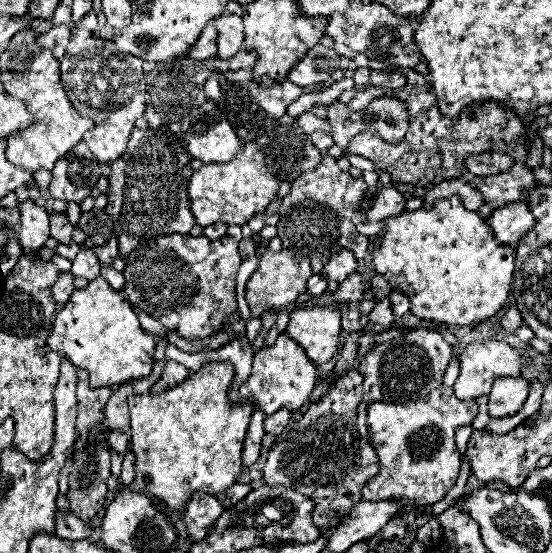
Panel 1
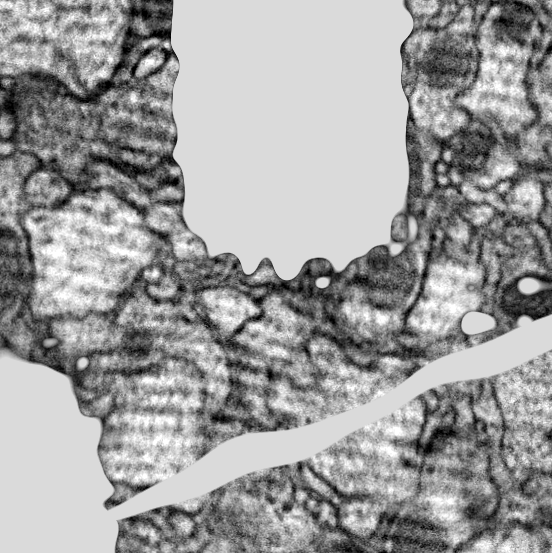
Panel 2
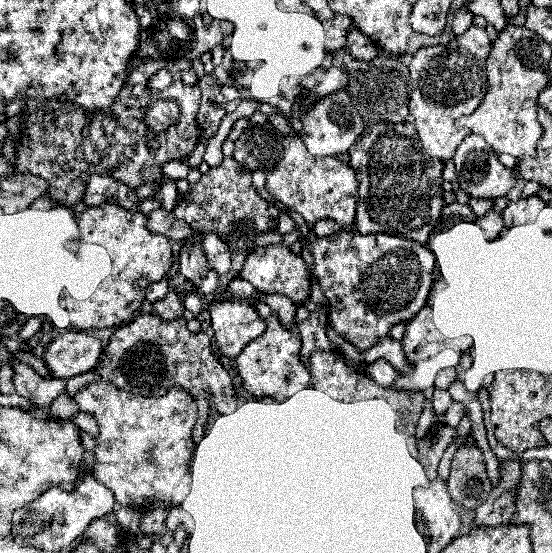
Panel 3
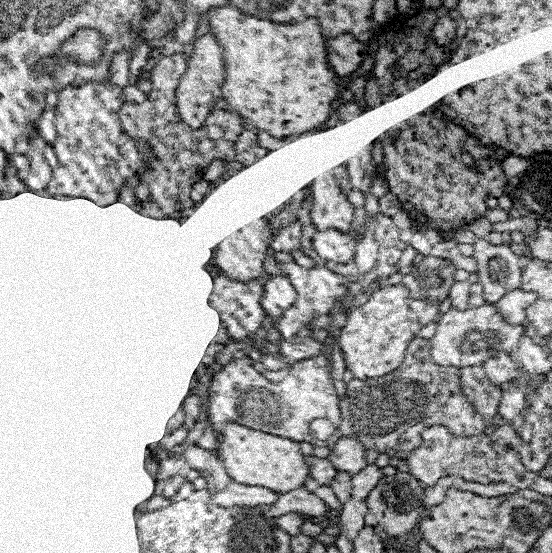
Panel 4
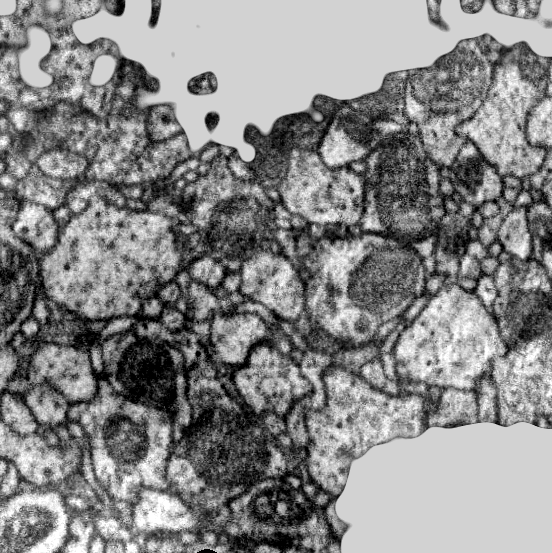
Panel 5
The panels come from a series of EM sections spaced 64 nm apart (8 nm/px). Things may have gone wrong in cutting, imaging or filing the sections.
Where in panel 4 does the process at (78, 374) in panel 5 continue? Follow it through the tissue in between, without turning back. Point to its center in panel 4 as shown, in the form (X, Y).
(199, 88)

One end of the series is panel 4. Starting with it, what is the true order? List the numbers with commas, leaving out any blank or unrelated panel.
4, 2, 3, 1, 5

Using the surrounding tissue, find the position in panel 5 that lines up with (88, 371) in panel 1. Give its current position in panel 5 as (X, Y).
(463, 371)

